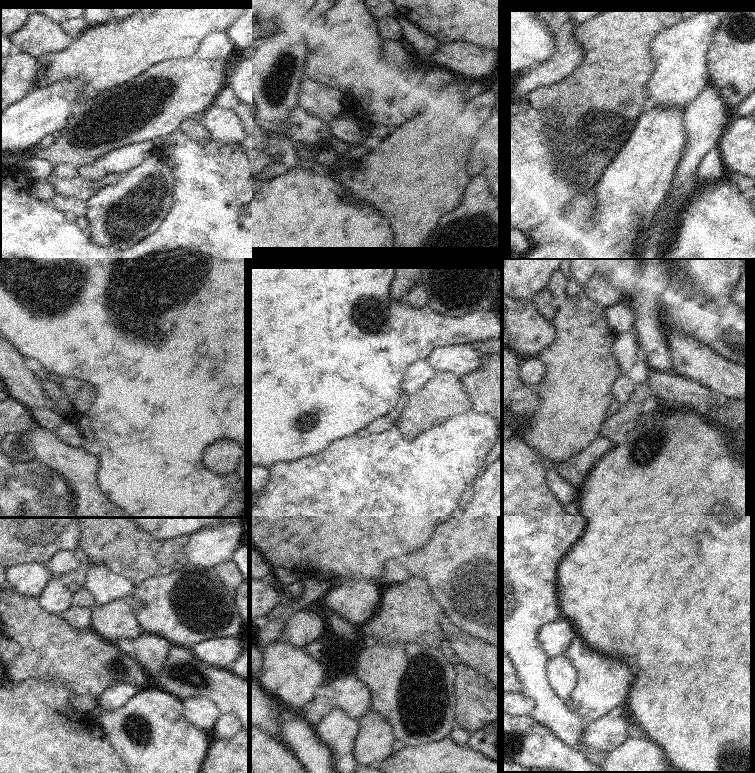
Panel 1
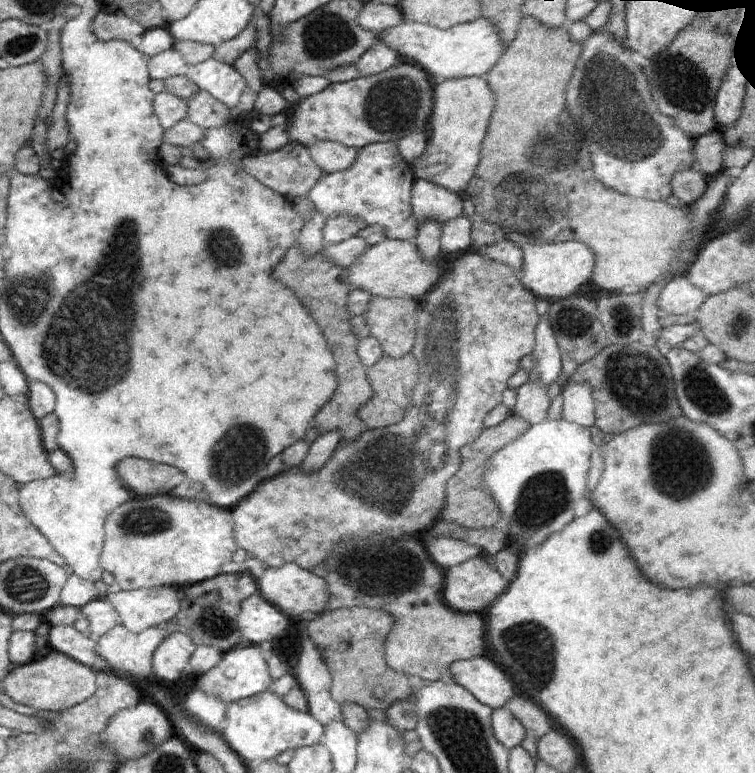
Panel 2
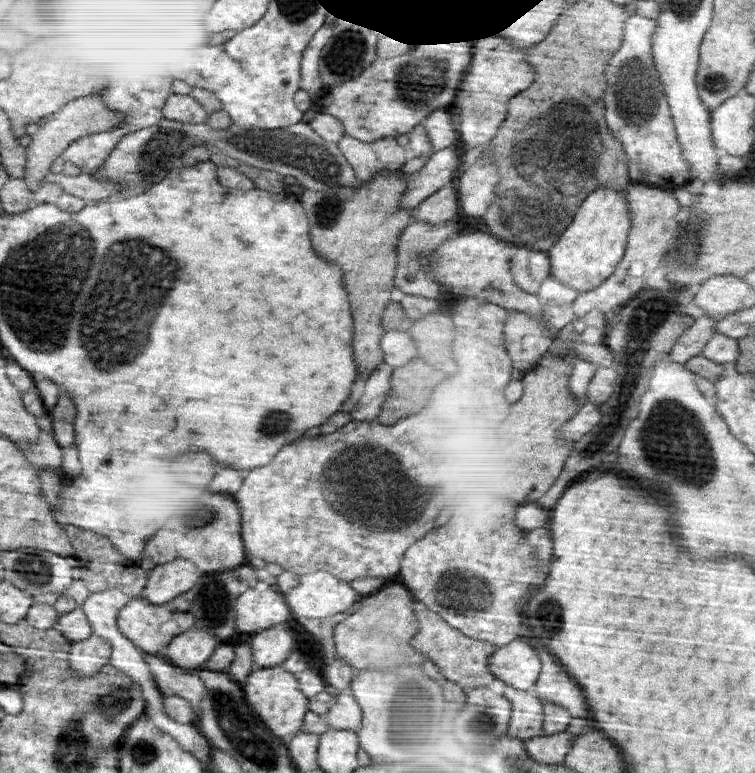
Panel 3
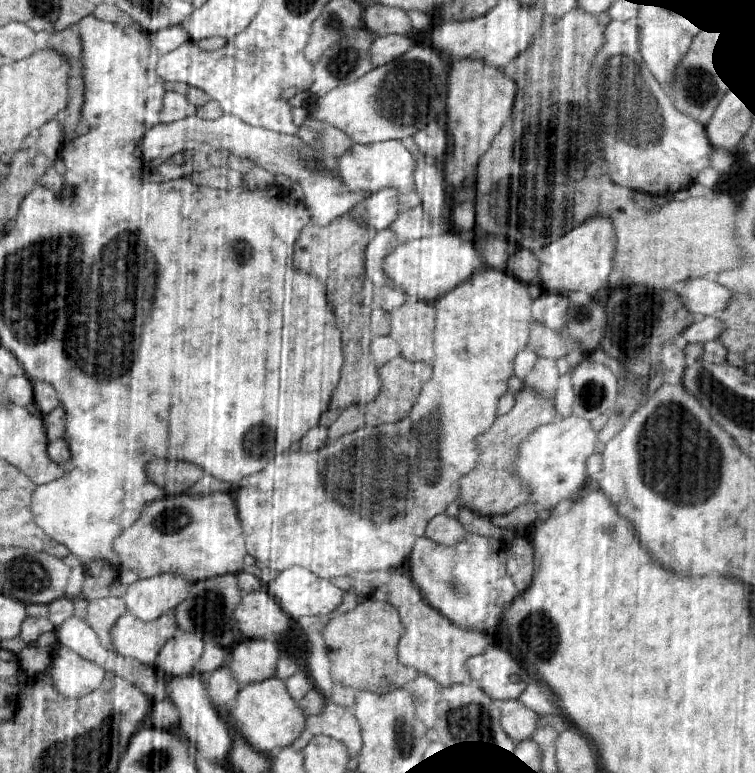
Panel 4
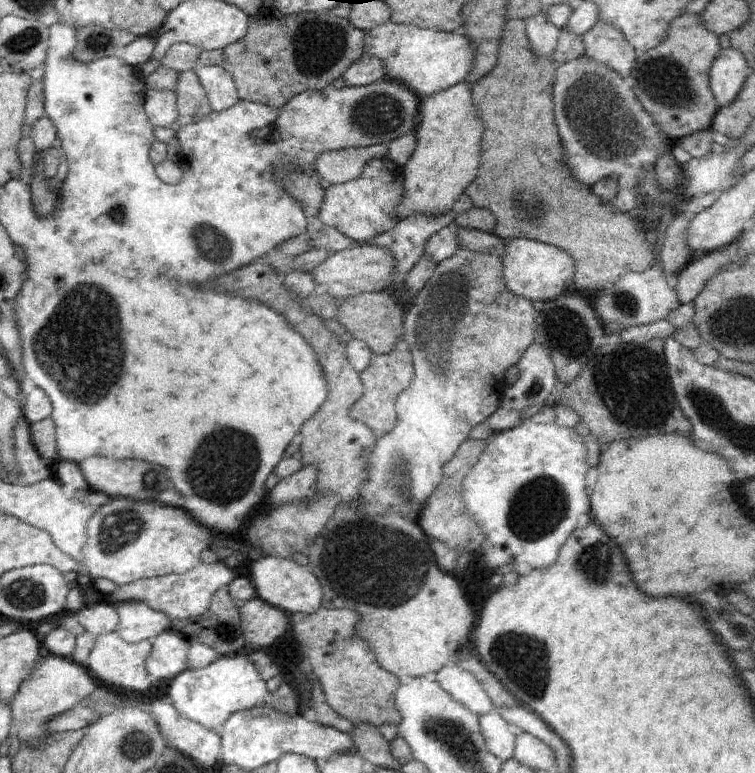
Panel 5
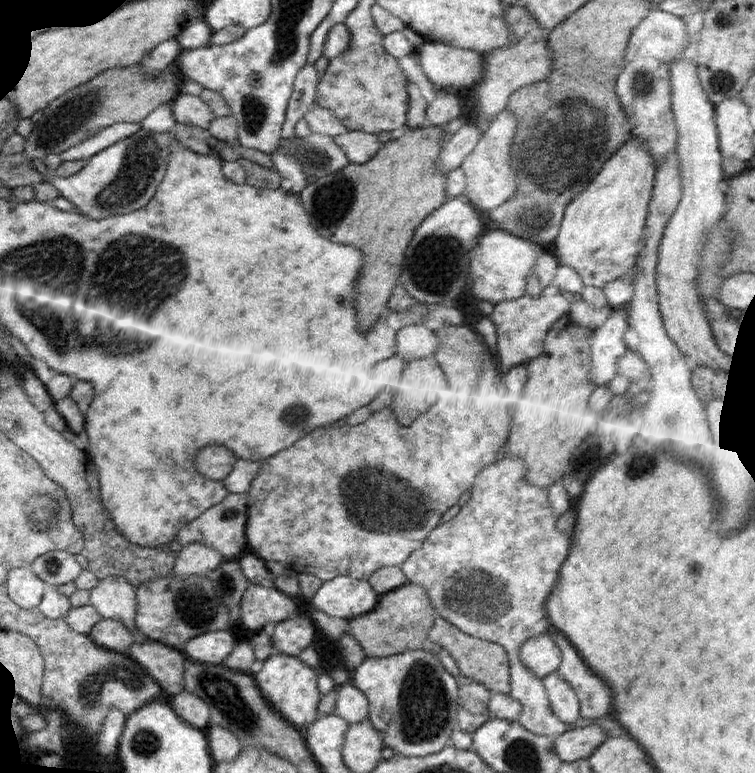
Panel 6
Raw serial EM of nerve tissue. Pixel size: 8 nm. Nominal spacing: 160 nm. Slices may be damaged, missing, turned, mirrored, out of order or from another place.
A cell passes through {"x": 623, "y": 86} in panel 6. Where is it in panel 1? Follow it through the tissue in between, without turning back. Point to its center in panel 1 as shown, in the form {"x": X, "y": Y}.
{"x": 680, "y": 75}

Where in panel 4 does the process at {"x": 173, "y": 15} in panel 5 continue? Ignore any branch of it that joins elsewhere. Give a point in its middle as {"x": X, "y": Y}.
{"x": 227, "y": 13}

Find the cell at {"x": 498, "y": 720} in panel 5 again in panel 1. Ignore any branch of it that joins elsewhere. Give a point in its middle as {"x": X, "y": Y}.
{"x": 492, "y": 570}

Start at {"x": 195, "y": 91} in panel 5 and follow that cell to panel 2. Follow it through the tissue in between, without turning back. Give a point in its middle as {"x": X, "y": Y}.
{"x": 203, "y": 110}

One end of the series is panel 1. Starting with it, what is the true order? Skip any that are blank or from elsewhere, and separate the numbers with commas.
1, 6, 3, 4, 2, 5

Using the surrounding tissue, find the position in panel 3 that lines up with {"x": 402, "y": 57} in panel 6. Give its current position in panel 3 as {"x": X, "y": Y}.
{"x": 408, "y": 58}

